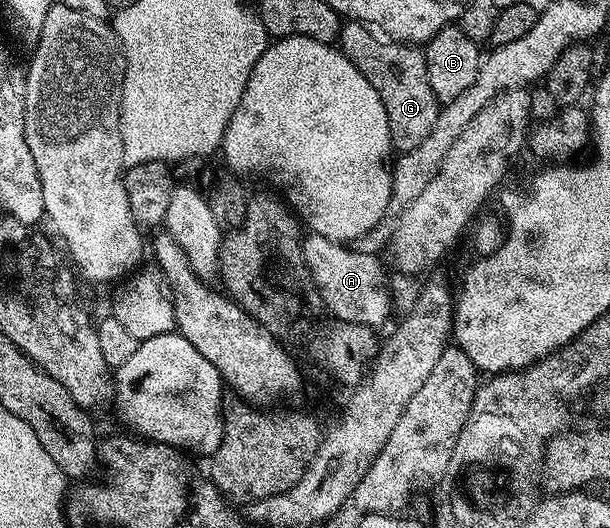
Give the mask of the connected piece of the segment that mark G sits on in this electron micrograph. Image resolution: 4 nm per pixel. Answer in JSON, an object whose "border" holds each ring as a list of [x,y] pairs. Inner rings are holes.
{"border":[[[356,20],[346,21],[342,25],[339,49],[342,54],[347,56],[347,60],[351,60],[351,64],[355,64],[355,68],[359,68],[359,72],[363,72],[363,76],[367,76],[367,84],[371,84],[371,88],[375,88],[375,92],[379,92],[379,100],[383,100],[383,104],[387,108],[387,124],[391,128],[394,151],[410,150],[422,143],[427,137],[427,132],[431,132],[439,109],[437,97],[431,88],[424,49],[417,44],[386,40],[374,33],[366,23]]]}

